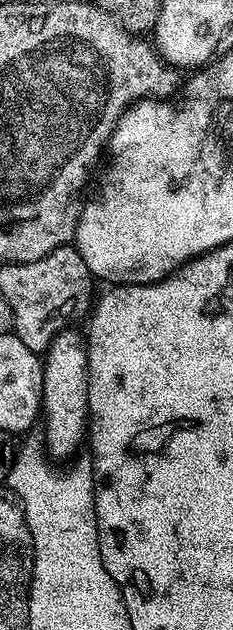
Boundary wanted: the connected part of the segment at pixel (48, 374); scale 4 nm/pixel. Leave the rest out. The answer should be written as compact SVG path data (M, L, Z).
M61 330L43 355L41 372L41 410L45 430L43 436L52 454L69 454L84 439L89 416L89 352L87 342L73 331Z

